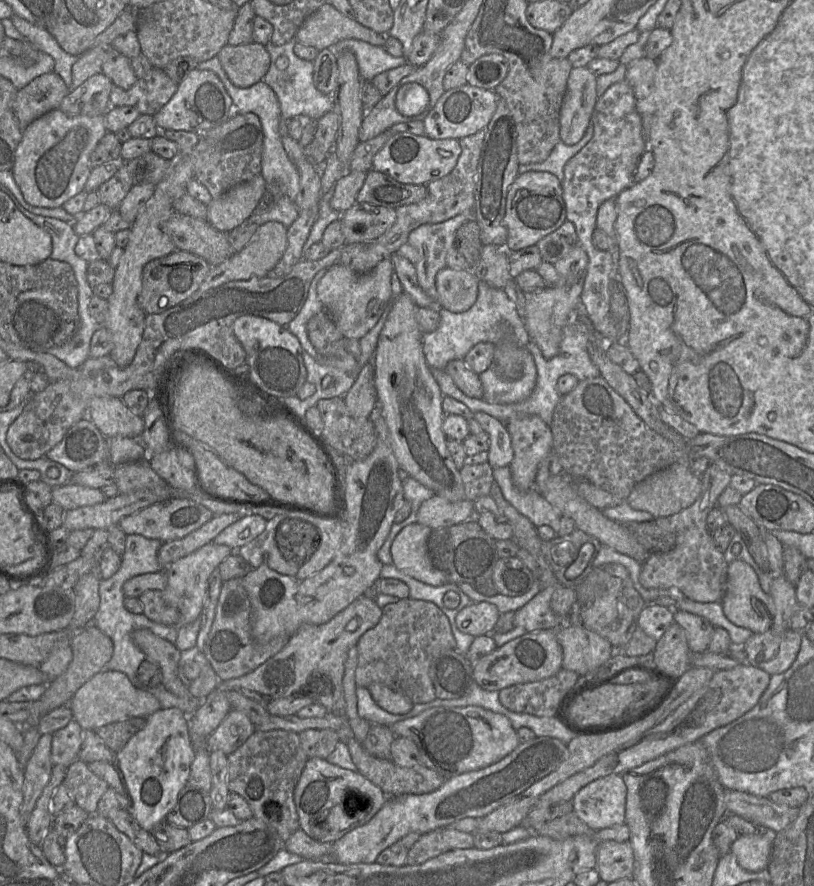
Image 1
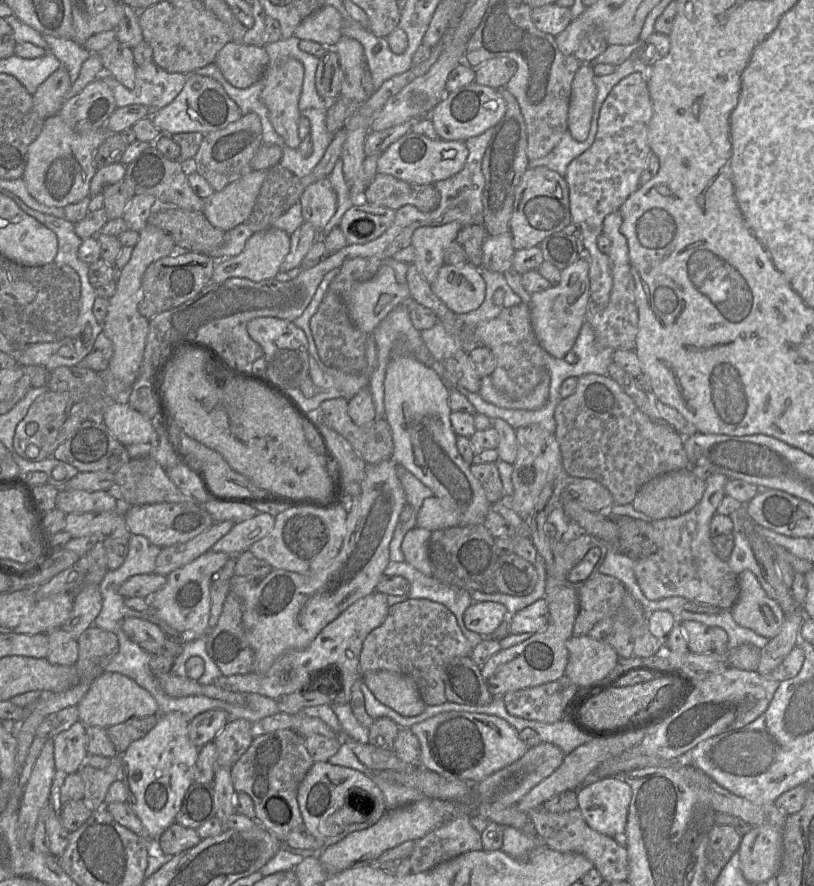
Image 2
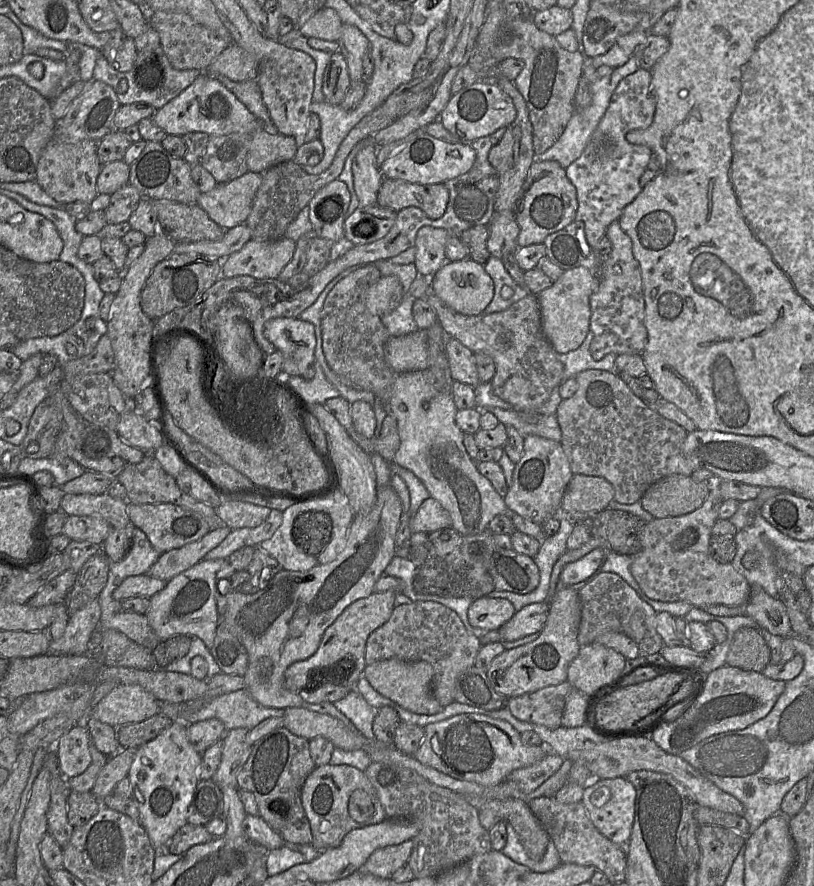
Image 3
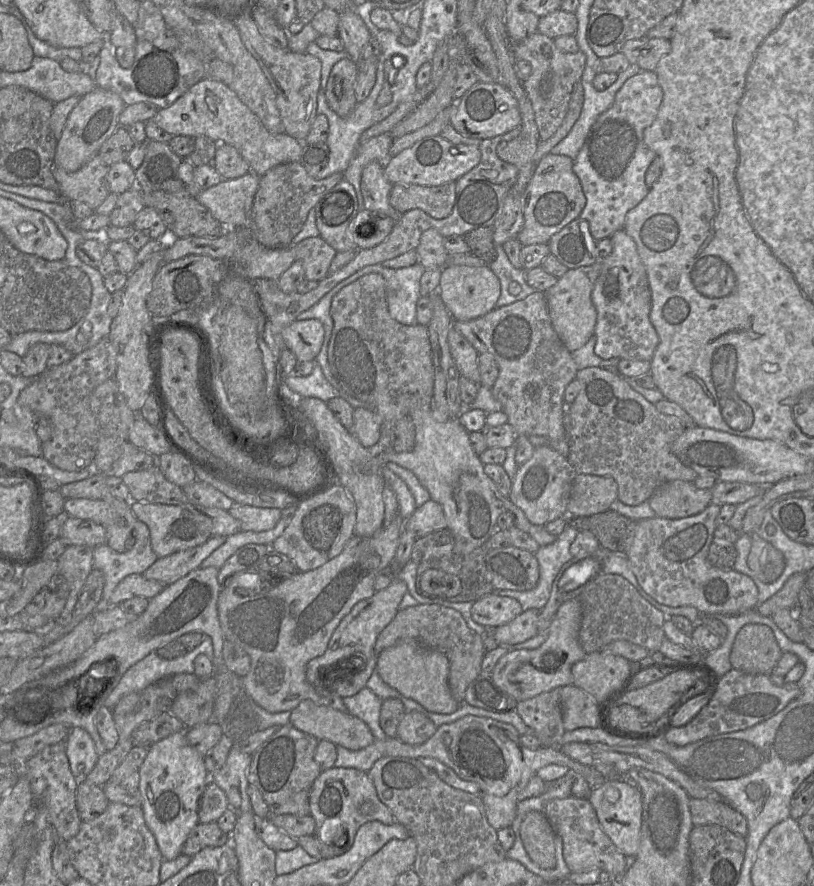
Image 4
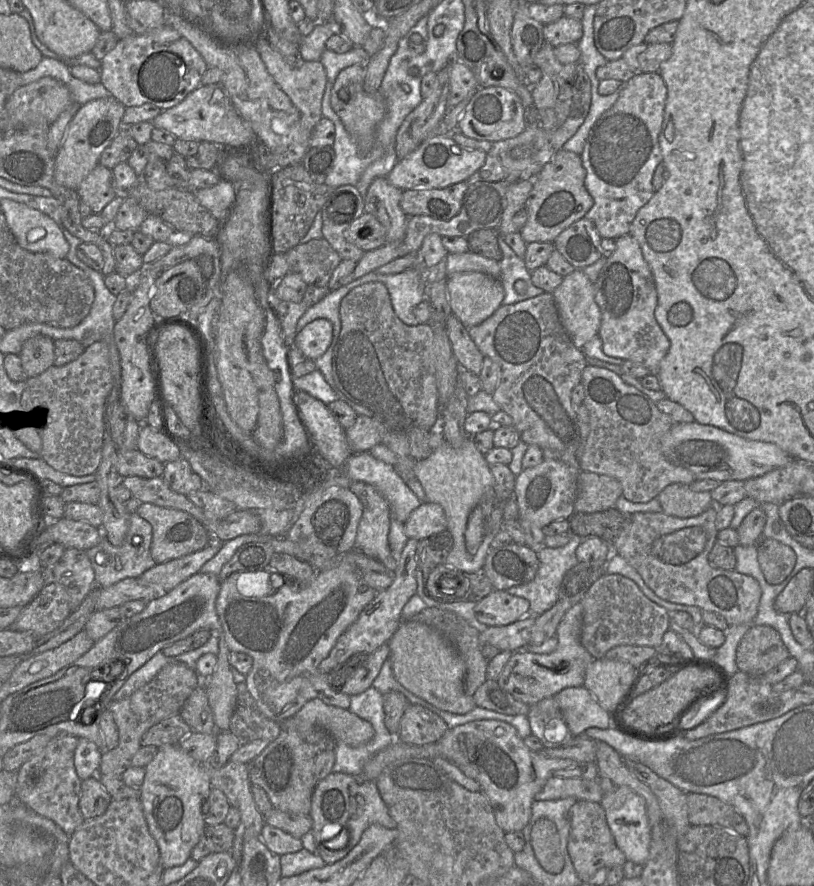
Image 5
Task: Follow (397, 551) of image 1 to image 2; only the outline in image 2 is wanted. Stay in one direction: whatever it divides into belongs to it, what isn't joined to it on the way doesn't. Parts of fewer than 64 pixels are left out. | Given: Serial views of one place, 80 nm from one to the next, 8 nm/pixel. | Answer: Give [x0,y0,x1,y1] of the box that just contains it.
[401,527,432,576]

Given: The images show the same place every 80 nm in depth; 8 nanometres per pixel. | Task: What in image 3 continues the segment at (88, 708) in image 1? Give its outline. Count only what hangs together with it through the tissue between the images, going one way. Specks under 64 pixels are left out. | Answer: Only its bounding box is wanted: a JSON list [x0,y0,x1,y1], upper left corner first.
[92,684,159,728]

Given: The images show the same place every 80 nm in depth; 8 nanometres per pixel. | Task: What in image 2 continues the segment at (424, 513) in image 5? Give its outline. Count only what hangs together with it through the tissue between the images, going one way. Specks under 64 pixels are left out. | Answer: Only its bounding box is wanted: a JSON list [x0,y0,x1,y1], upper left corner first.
[416,495,458,532]

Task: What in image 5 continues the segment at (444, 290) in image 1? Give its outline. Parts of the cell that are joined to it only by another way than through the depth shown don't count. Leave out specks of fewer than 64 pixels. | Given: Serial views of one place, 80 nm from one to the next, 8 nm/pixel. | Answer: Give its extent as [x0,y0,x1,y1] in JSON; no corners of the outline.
[445,272,505,328]

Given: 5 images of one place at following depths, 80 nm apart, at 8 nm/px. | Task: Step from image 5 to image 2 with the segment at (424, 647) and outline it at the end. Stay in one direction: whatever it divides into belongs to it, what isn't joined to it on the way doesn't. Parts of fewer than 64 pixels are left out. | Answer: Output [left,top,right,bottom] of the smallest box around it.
[363,670,427,716]

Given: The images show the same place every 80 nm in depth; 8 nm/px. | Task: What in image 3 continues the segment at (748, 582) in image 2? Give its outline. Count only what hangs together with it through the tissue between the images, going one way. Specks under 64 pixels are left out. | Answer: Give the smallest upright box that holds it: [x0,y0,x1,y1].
[746,586,793,637]

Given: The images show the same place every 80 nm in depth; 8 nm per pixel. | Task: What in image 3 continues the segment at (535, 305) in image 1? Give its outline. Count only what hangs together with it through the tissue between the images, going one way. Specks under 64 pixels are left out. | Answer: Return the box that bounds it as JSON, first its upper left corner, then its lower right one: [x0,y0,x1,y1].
[536,266,597,354]

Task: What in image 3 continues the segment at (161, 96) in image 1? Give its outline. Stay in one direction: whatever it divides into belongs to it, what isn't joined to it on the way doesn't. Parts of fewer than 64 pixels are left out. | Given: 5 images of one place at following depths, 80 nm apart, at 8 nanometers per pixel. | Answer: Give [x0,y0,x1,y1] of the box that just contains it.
[93,47,202,110]

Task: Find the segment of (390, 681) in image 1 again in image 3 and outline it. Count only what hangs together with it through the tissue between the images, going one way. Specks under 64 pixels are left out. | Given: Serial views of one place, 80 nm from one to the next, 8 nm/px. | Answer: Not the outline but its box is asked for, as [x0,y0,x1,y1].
[365,601,481,707]

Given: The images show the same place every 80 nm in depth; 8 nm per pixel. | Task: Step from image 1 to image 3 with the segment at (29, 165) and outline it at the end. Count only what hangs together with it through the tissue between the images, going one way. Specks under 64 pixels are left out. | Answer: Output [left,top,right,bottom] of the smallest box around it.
[35,137,102,205]

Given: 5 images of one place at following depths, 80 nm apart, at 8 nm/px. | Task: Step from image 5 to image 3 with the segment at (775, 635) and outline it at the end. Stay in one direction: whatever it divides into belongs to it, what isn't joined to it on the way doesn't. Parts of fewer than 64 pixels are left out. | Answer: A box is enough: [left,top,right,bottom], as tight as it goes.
[726,627,771,672]

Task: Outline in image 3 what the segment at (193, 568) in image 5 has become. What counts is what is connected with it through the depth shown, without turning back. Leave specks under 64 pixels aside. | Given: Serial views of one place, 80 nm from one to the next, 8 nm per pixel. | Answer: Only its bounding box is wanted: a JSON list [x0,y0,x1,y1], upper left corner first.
[147,526,230,582]

